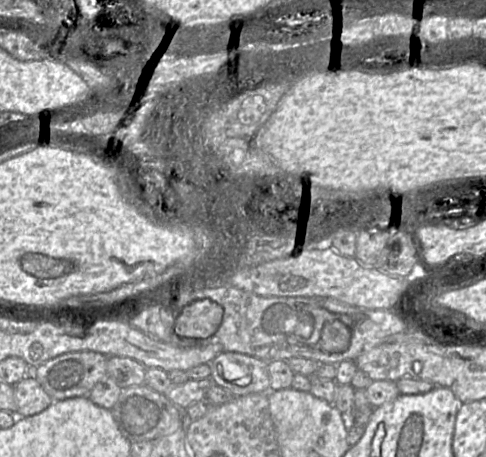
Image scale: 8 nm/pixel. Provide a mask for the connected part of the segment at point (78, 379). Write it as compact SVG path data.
M94 351L64 353L38 366L36 379L53 401L88 397L94 385L106 375L107 360L107 356Z

